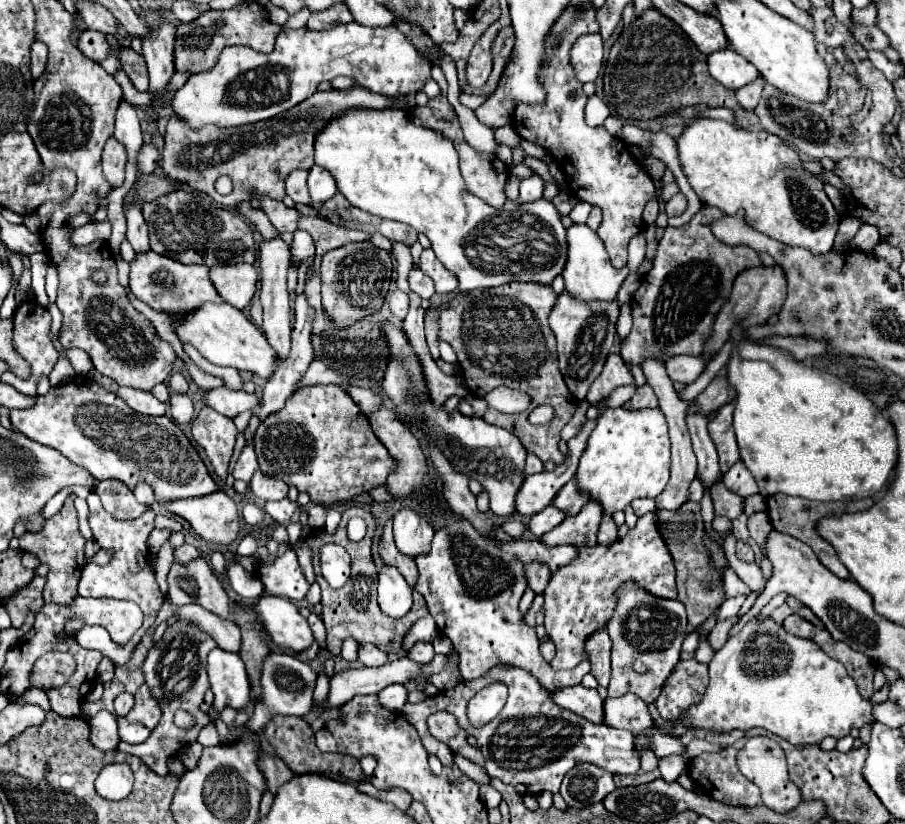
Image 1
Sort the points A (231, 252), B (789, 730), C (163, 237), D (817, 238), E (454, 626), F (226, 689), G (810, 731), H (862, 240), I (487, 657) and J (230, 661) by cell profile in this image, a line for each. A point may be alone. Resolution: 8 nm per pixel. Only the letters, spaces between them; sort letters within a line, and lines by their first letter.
A C
B G
D
E I
F J
H

